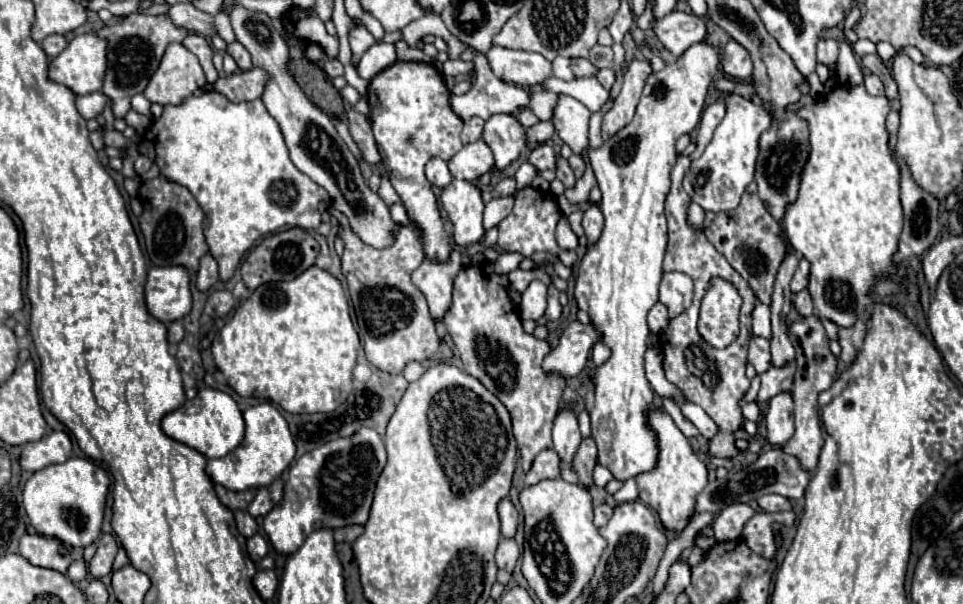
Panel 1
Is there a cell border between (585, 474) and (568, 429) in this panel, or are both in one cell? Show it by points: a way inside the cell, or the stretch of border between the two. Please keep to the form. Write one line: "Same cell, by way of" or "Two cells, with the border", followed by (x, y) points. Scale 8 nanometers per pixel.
Two cells, with the border (580, 484), (578, 476), (572, 469), (572, 459), (584, 437)

